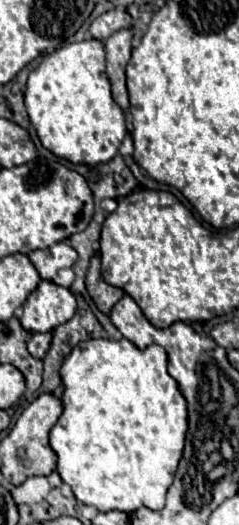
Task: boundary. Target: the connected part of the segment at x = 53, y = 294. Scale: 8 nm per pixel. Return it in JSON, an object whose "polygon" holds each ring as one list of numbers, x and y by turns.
{"polygon":[[42,280,38,288,28,296,20,322,28,332,50,332,56,326,68,322,74,312,74,294,64,286]]}

